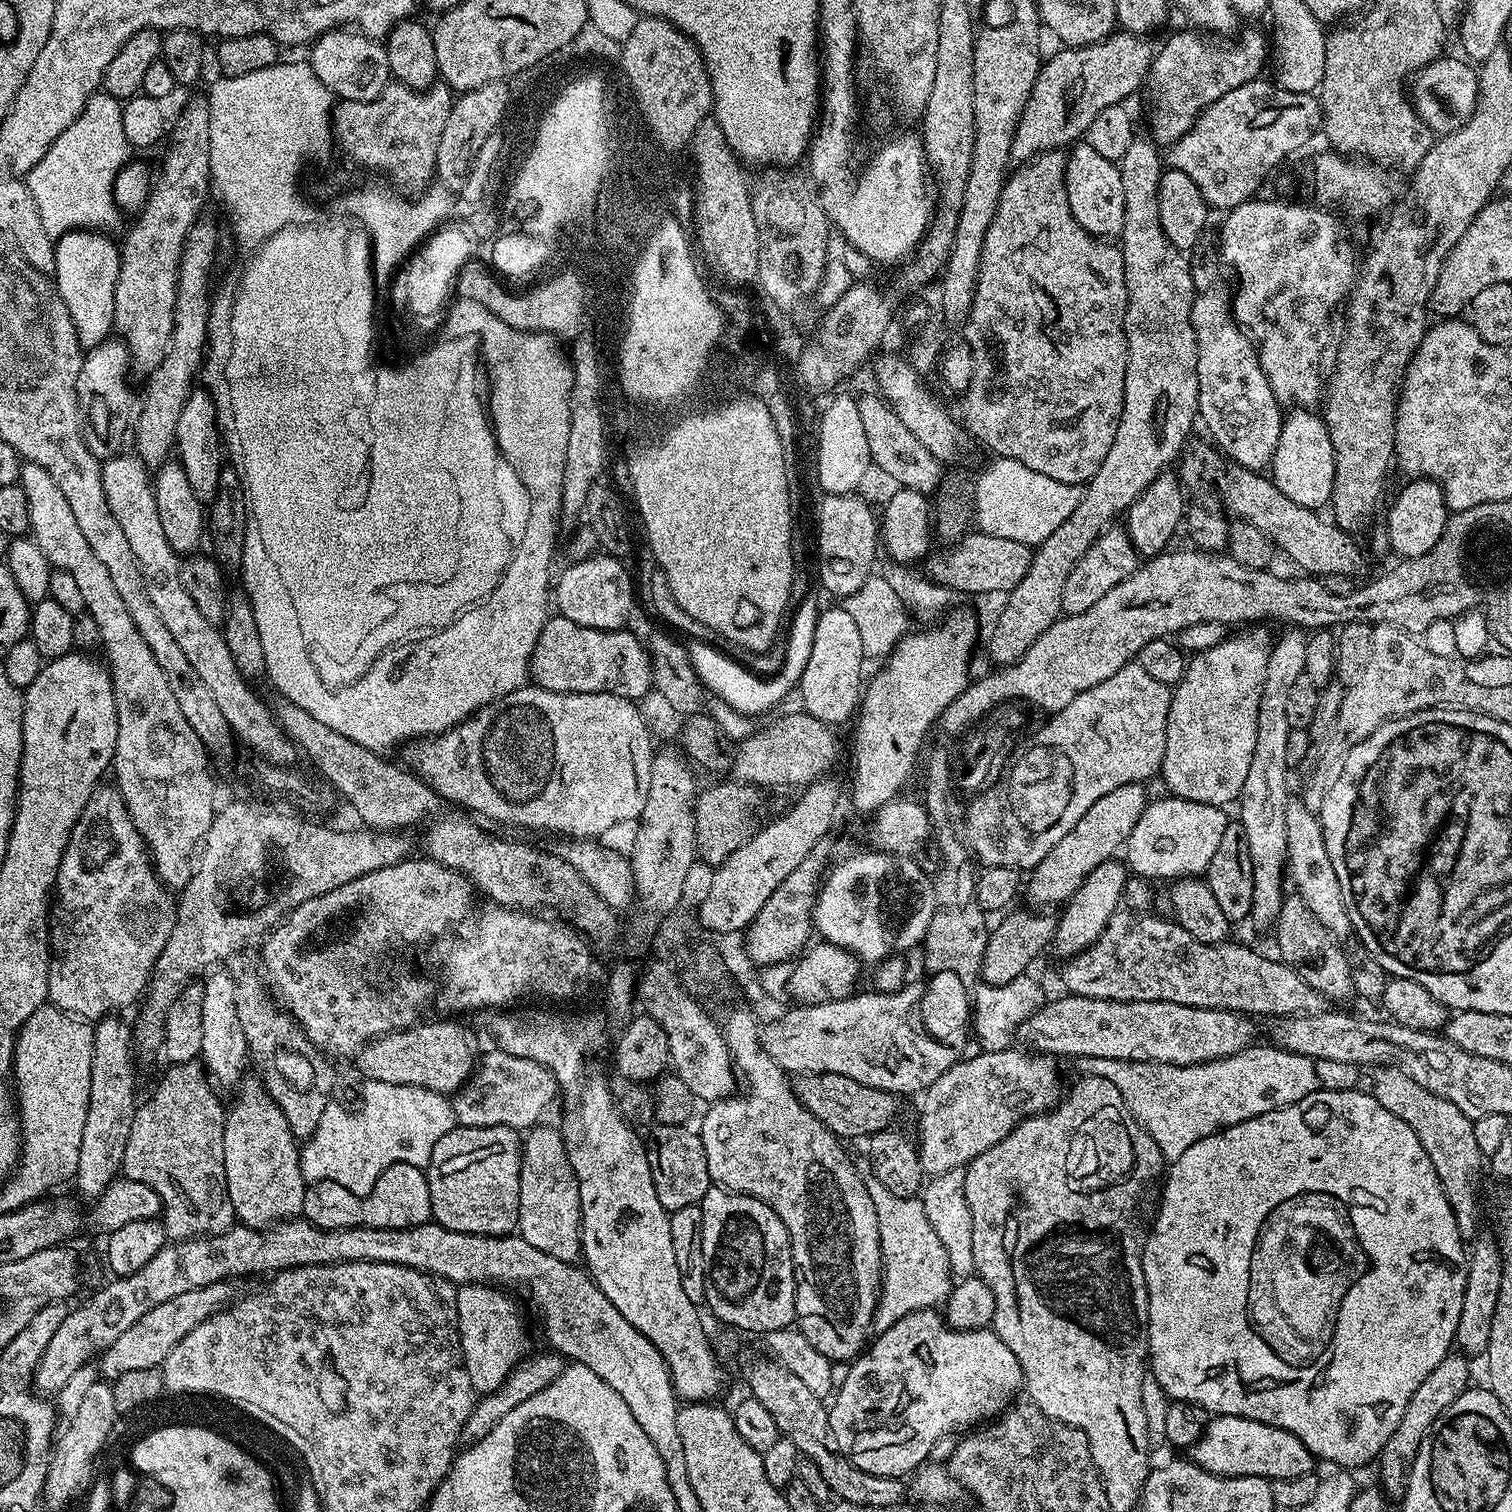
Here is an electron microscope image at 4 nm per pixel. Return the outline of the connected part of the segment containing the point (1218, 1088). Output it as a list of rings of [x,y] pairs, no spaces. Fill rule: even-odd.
[[[1269,1046],[1269,1048],[1243,1048],[1238,1054],[1230,1054],[1226,1058],[1218,1058],[1201,1064],[1154,1064],[1151,1060],[1097,1060],[1087,1061],[1087,1071],[1105,1076],[1122,1094],[1130,1114],[1154,1138],[1158,1150],[1164,1155],[1165,1161],[1171,1162],[1182,1158],[1194,1142],[1228,1128],[1238,1122],[1246,1122],[1258,1114],[1266,1114],[1270,1110],[1278,1110],[1306,1098],[1311,1092],[1320,1088],[1316,1077],[1316,1061],[1287,1052],[1285,1048]]]

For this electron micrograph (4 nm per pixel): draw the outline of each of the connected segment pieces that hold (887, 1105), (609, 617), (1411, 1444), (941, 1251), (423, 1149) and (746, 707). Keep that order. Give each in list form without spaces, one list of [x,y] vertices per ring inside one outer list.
[[[818,1074],[817,1076],[797,1075],[791,1081],[792,1091],[806,1106],[806,1110],[818,1122],[822,1122],[838,1138],[844,1136],[861,1136],[867,1138],[875,1132],[882,1132],[893,1127],[896,1115],[900,1112],[897,1093],[878,1090],[866,1086],[862,1082],[854,1082],[854,1078],[846,1078],[846,1074]]]
[[[593,554],[569,563],[554,584],[554,604],[559,615],[594,630],[621,631],[632,616],[632,576],[623,559],[607,554]]]
[[[1450,1354],[1430,1370],[1430,1374],[1422,1381],[1422,1386],[1414,1390],[1406,1411],[1398,1421],[1394,1434],[1386,1442],[1386,1446],[1380,1451],[1378,1465],[1380,1464],[1379,1487],[1385,1496],[1393,1502],[1403,1501],[1408,1483],[1410,1482],[1410,1470],[1414,1466],[1414,1458],[1418,1458],[1418,1450],[1426,1438],[1426,1434],[1432,1429],[1432,1424],[1438,1422],[1438,1418],[1451,1406],[1460,1395],[1470,1386],[1468,1380],[1472,1376],[1472,1368],[1469,1357],[1463,1354]]]
[[[866,1156],[857,1157],[854,1163],[878,1214],[880,1256],[884,1270],[881,1273],[880,1296],[872,1315],[872,1328],[879,1334],[901,1321],[906,1314],[945,1303],[952,1292],[954,1273],[949,1266],[946,1248],[926,1216],[923,1201],[917,1197],[900,1198],[891,1193],[878,1178],[874,1178],[873,1168]]]
[[[364,1080],[362,1086],[364,1093],[360,1096],[360,1109],[357,1112],[347,1112],[337,1102],[329,1102],[326,1110],[322,1110],[322,1118],[318,1118],[316,1129],[303,1141],[300,1148],[300,1169],[305,1182],[333,1180],[338,1182],[338,1186],[346,1186],[350,1194],[365,1196],[370,1194],[370,1190],[374,1190],[374,1182],[378,1182],[382,1170],[398,1162],[427,1169],[430,1154],[434,1154],[434,1146],[438,1146],[438,1138],[450,1134],[457,1127],[456,1112],[452,1109],[449,1097],[443,1092],[426,1090],[422,1086],[373,1080]]]
[[[814,592],[807,593],[806,597],[797,603],[797,606],[788,638],[785,641],[783,667],[773,676],[757,675],[721,649],[706,642],[691,641],[687,647],[689,658],[703,687],[711,695],[728,702],[735,710],[751,716],[759,716],[758,714],[778,705],[789,694],[791,688],[793,691],[799,685],[802,674],[805,673],[814,644],[817,618],[822,611],[822,603],[820,604]]]

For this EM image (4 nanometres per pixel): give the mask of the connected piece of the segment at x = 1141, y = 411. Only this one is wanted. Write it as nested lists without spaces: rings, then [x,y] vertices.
[[[1137,135],[1135,140],[1130,142],[1130,150],[1126,150],[1126,154],[1118,161],[1118,167],[1122,174],[1122,194],[1126,194],[1126,210],[1124,211],[1124,231],[1122,233],[1122,251],[1124,253],[1124,277],[1126,278],[1126,294],[1128,295],[1128,305],[1124,311],[1124,333],[1126,334],[1126,342],[1128,343],[1128,361],[1126,362],[1126,386],[1124,387],[1124,405],[1122,406],[1122,414],[1118,422],[1118,430],[1114,434],[1114,446],[1110,446],[1110,454],[1106,454],[1106,462],[1102,462],[1102,466],[1088,481],[1083,489],[1083,496],[1074,512],[1048,538],[1040,544],[1035,545],[1032,553],[1032,561],[1030,562],[1030,570],[1026,570],[1026,578],[1022,578],[1022,582],[1018,582],[1018,586],[1014,586],[1012,592],[1007,593],[1004,604],[1004,609],[1000,612],[1000,617],[996,620],[996,625],[992,628],[992,637],[988,640],[988,656],[993,660],[993,665],[1003,666],[1005,664],[1013,664],[1030,650],[1030,646],[1034,646],[1034,642],[1038,642],[1038,638],[1046,630],[1050,630],[1050,626],[1055,620],[1059,620],[1064,607],[1062,606],[1062,590],[1066,590],[1066,578],[1070,578],[1070,574],[1074,570],[1074,566],[1082,558],[1082,554],[1086,554],[1086,550],[1090,550],[1090,546],[1103,532],[1113,527],[1115,516],[1123,517],[1127,513],[1128,508],[1142,494],[1142,490],[1146,490],[1146,486],[1150,486],[1150,482],[1154,482],[1154,478],[1158,478],[1158,474],[1165,471],[1169,467],[1168,464],[1177,459],[1181,455],[1182,449],[1185,447],[1188,435],[1192,432],[1192,423],[1197,423],[1200,407],[1198,406],[1198,346],[1196,345],[1196,331],[1192,325],[1192,303],[1196,297],[1196,277],[1194,268],[1188,265],[1189,257],[1180,249],[1175,248],[1170,242],[1170,238],[1166,238],[1166,230],[1162,230],[1162,218],[1158,218],[1158,186],[1160,185],[1160,174],[1162,171],[1162,152],[1155,140],[1147,135]]]

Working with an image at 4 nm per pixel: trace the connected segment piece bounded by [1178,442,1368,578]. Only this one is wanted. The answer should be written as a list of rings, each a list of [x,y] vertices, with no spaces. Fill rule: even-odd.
[[[1211,443],[1191,444],[1183,449],[1178,460],[1178,475],[1185,489],[1213,484],[1217,494],[1224,499],[1223,507],[1233,517],[1236,515],[1237,521],[1246,520],[1258,526],[1258,530],[1270,537],[1279,551],[1281,548],[1298,567],[1305,568],[1308,571],[1305,573],[1313,577],[1346,574],[1360,578],[1367,570],[1368,560],[1364,557],[1363,550],[1356,545],[1355,535],[1342,531],[1331,519],[1323,520],[1319,511],[1292,502],[1267,475],[1252,472],[1232,460],[1225,459]]]

